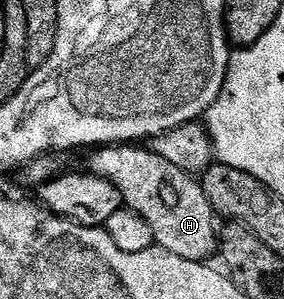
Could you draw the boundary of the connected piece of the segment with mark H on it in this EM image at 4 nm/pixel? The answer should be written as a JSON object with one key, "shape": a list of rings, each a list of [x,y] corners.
{"shape":[[[135,143],[122,145],[109,145],[94,150],[91,157],[90,172],[97,174],[101,179],[109,179],[113,187],[117,187],[122,204],[131,209],[149,227],[153,227],[155,245],[165,251],[173,251],[173,255],[181,255],[181,259],[190,261],[203,261],[211,252],[217,249],[217,214],[209,199],[203,193],[202,180],[196,179],[192,174],[186,173],[181,167],[169,163],[161,155],[157,155],[150,147],[140,147]]]}

